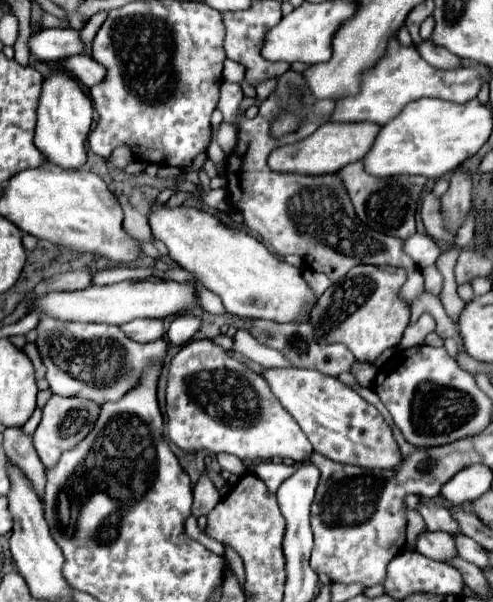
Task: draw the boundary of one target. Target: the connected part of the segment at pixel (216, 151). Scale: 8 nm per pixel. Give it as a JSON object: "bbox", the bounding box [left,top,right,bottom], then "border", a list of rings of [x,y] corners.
{"bbox":[207,127,226,163],"border":[[[218,127],[212,128],[211,135],[211,143],[207,149],[208,158],[211,159],[215,163],[221,163],[225,160],[226,154],[222,151],[220,146],[216,141],[216,131],[218,131]]]}

